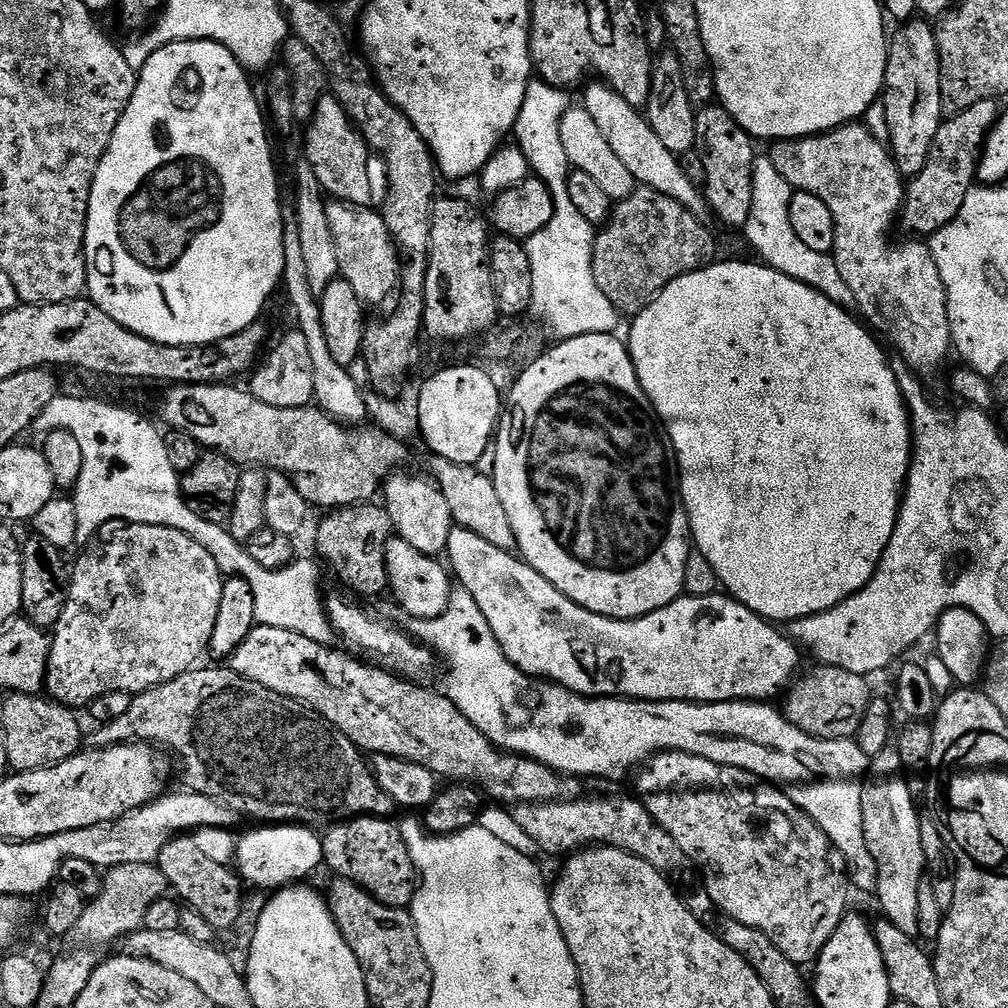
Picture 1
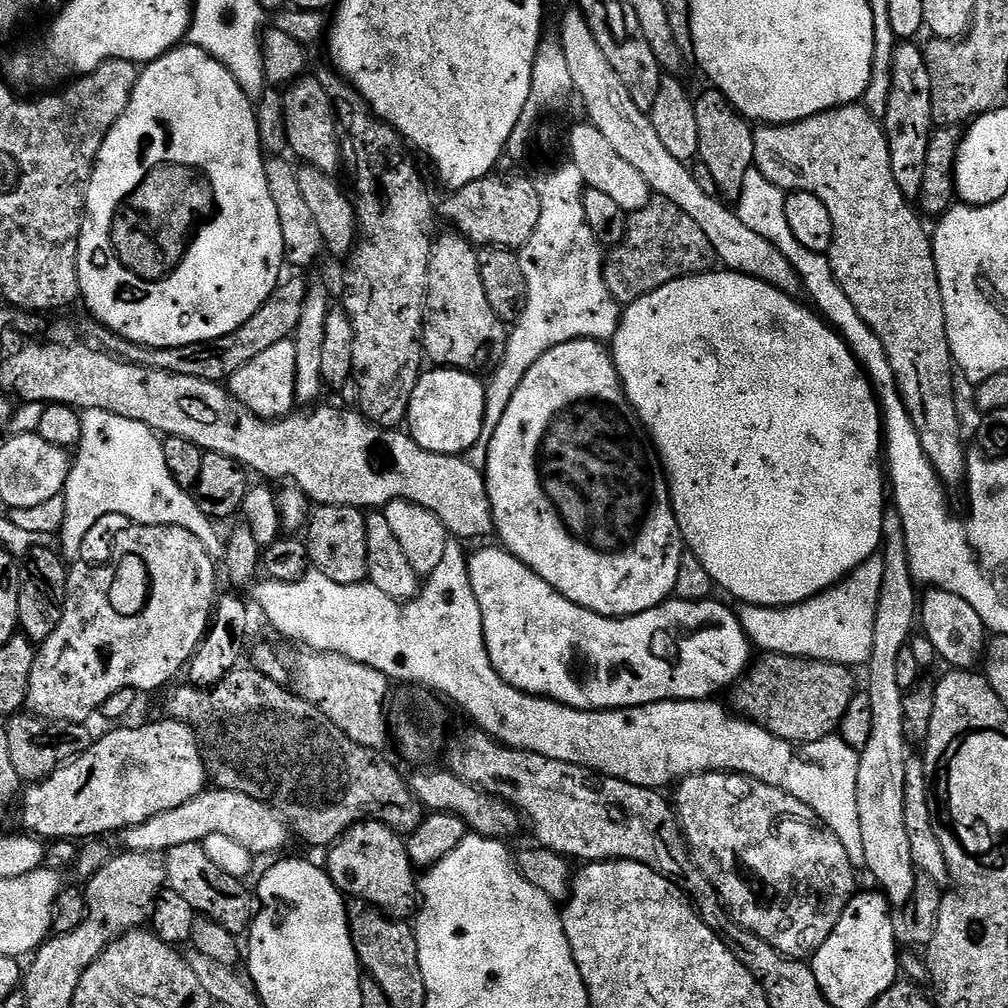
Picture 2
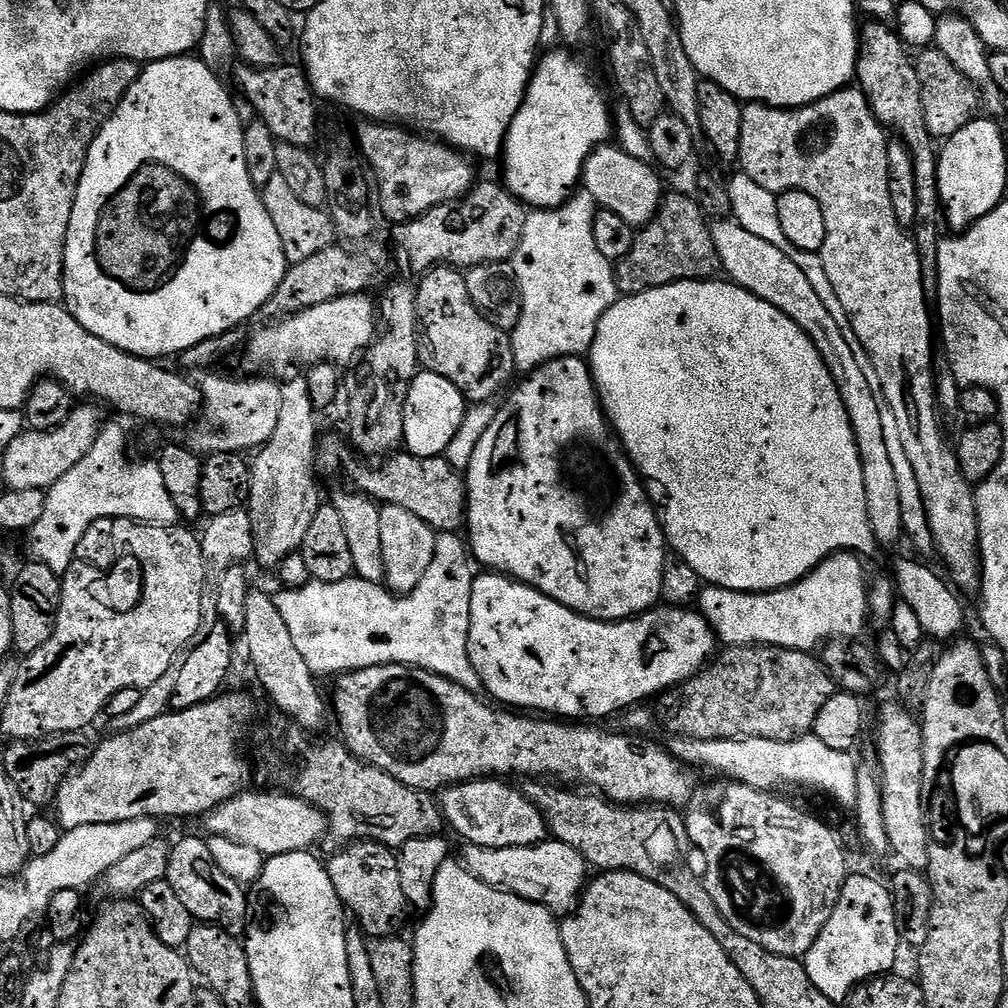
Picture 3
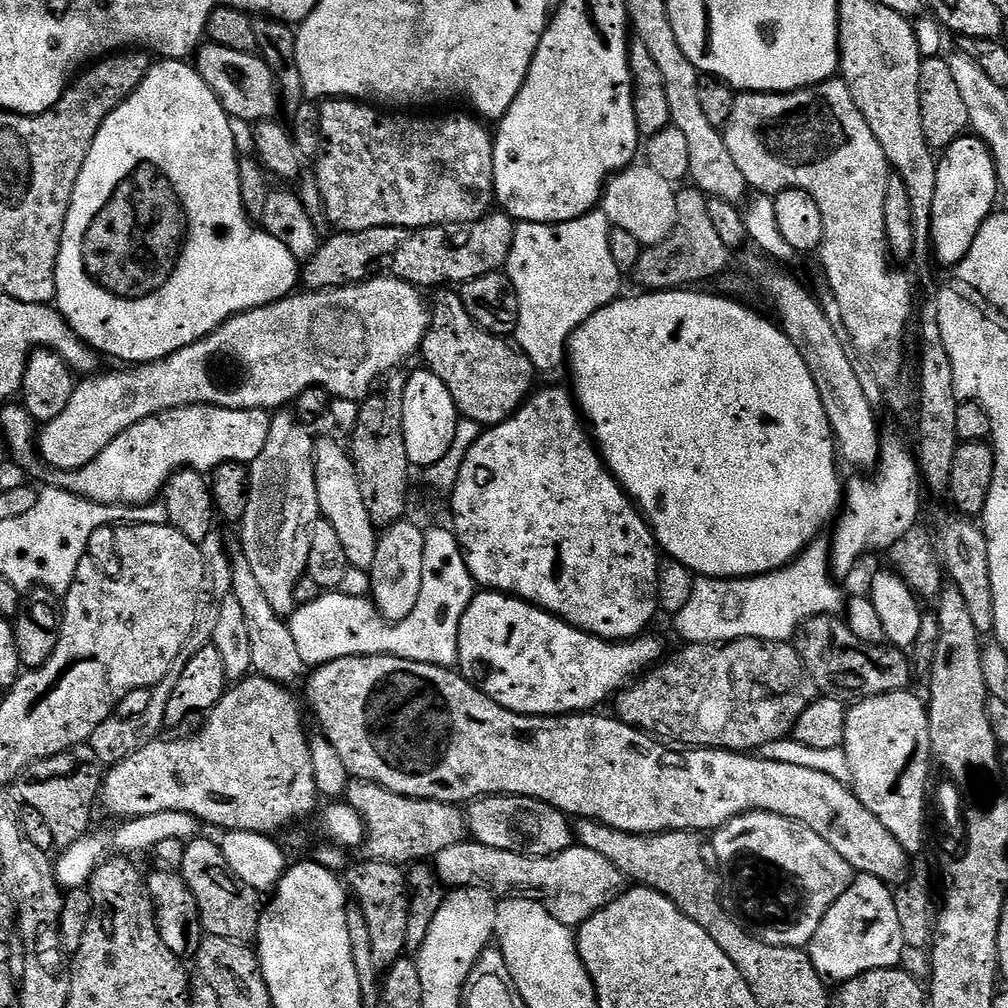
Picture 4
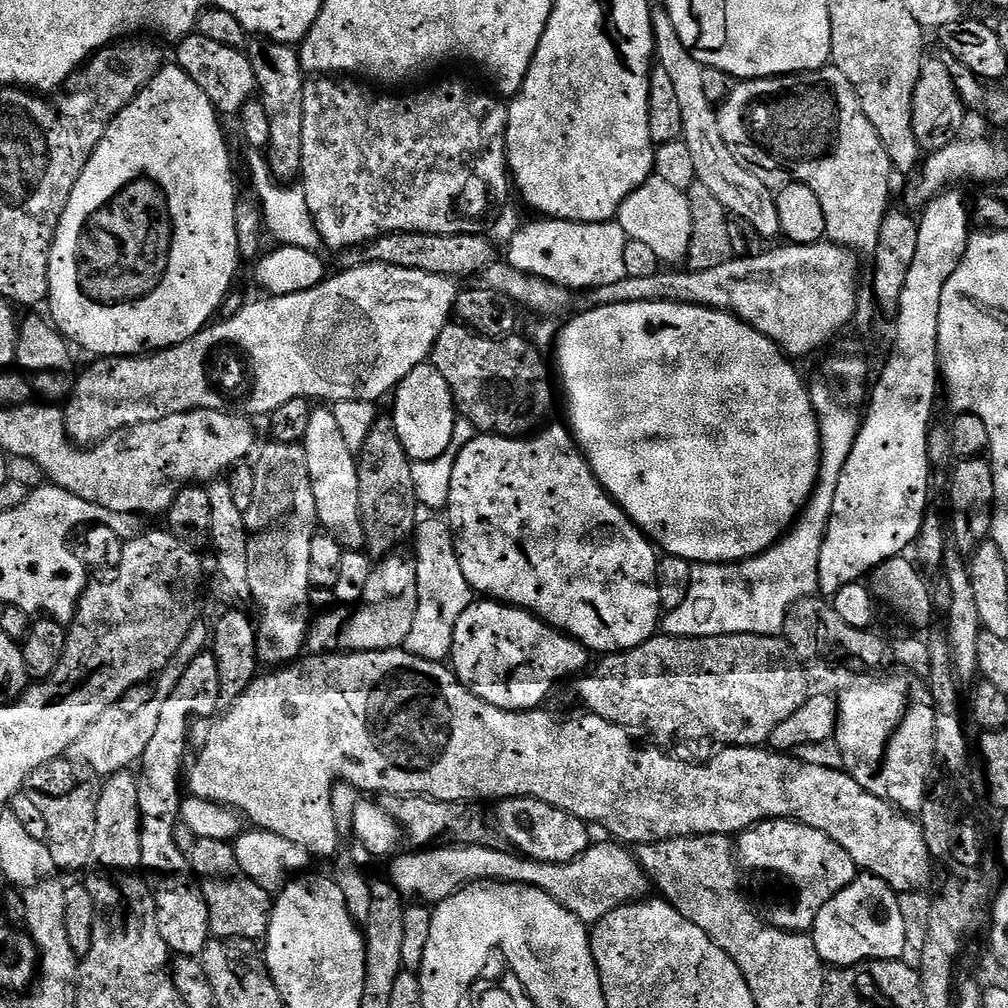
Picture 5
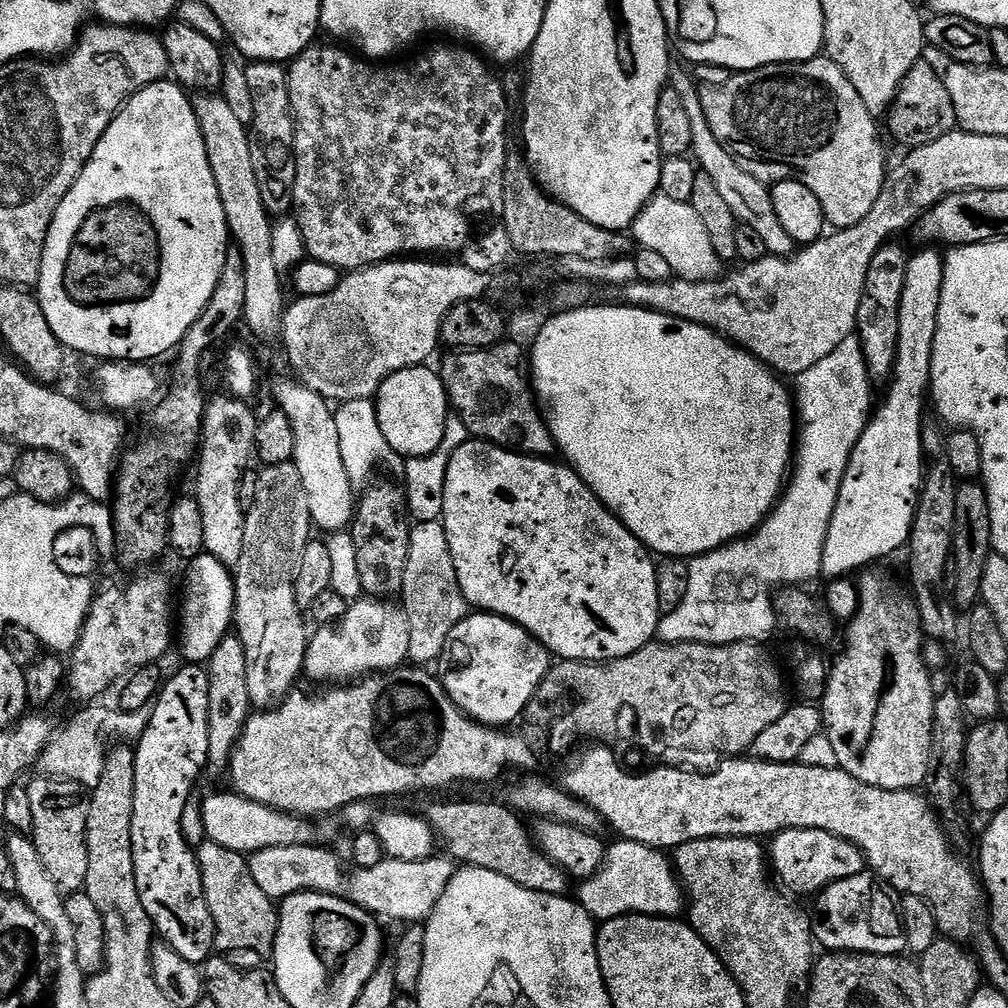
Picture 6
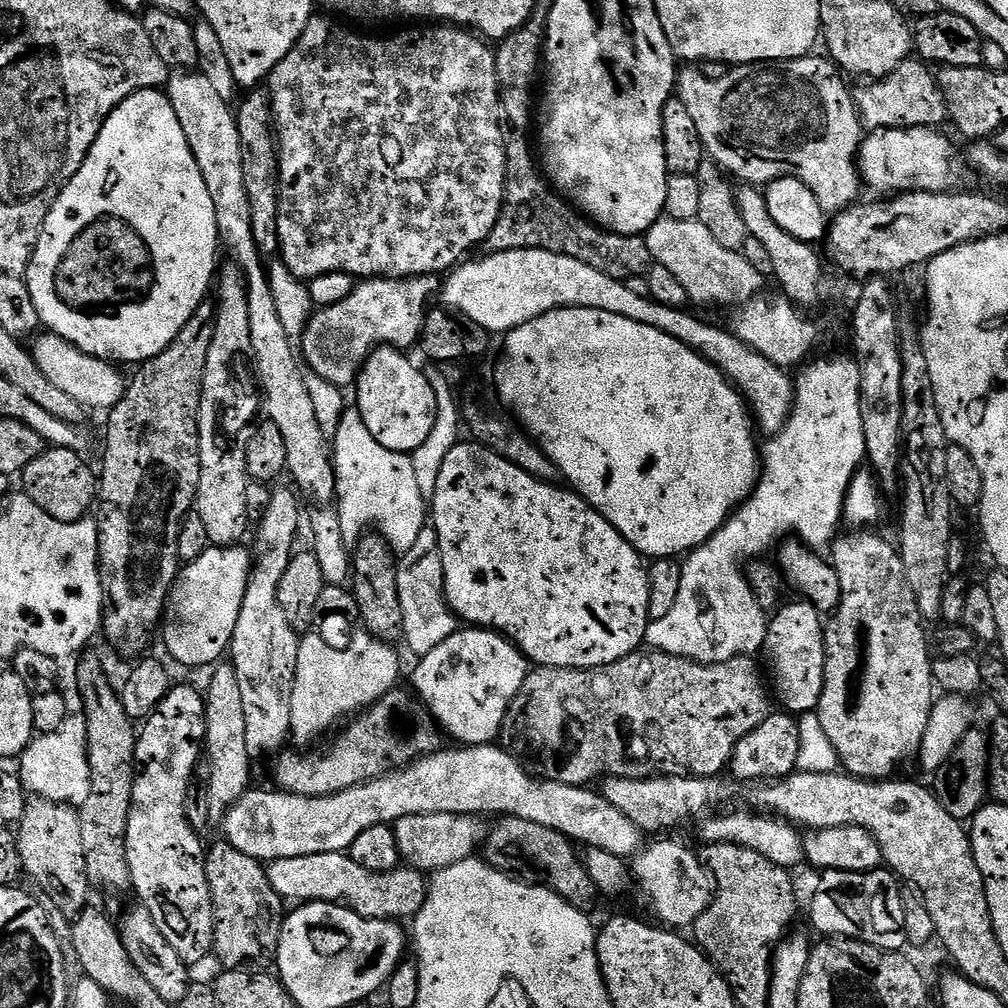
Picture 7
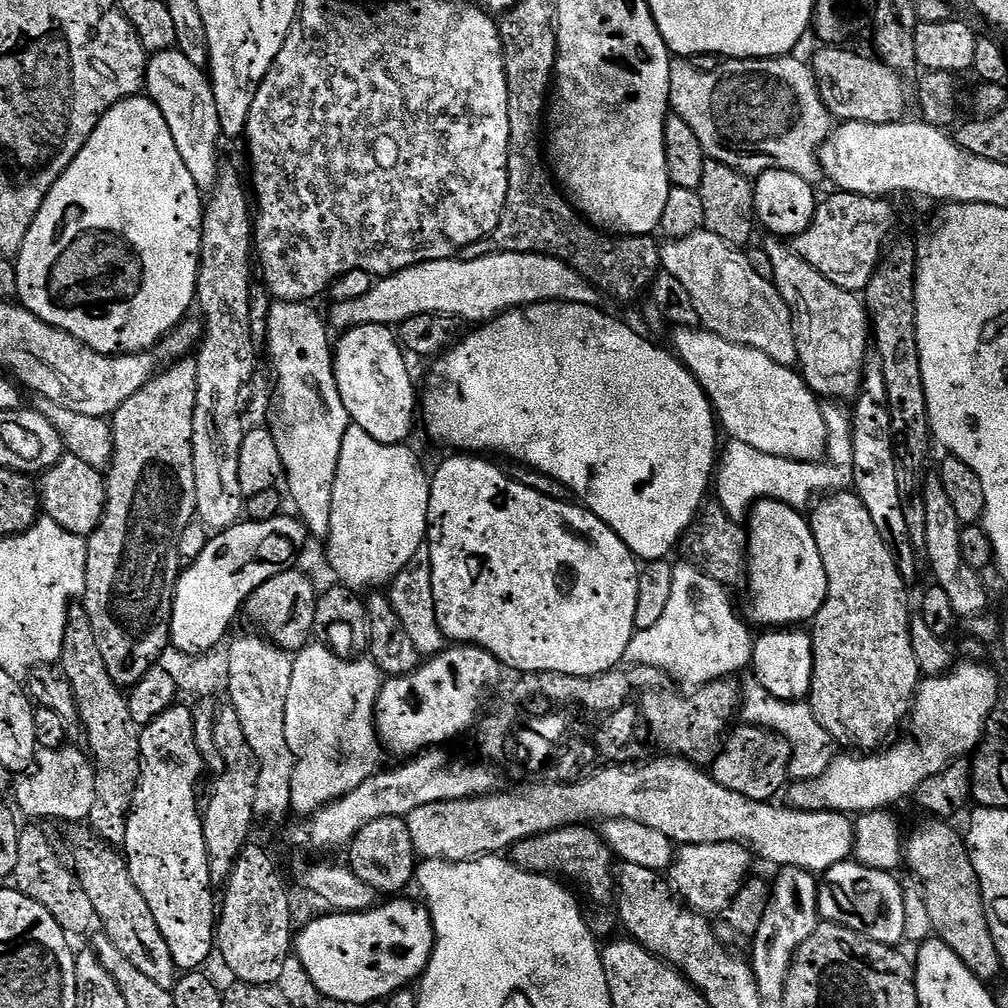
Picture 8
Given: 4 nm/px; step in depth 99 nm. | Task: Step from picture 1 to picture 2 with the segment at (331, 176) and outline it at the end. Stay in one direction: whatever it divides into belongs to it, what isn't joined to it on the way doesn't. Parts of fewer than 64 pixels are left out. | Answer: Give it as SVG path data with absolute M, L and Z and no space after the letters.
M301 78L295 81L283 93L288 146L293 153L296 151L295 159L300 159L307 167L336 174L340 168L340 144L342 148L342 136L338 131L338 113L334 102L320 85L319 79L308 79Z

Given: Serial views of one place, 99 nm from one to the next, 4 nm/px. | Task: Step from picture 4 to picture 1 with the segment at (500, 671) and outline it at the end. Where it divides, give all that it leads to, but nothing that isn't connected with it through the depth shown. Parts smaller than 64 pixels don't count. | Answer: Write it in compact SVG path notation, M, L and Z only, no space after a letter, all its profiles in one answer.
M453 527L446 560L459 587L470 593L474 602L478 602L478 610L486 614L486 622L490 622L490 630L494 630L494 638L498 638L498 646L502 646L506 658L528 676L551 680L580 696L690 700L693 704L731 700L768 702L797 679L802 652L796 641L791 635L783 636L775 623L754 614L727 594L685 594L670 602L670 606L662 606L662 610L654 610L637 620L611 620L568 600L566 594L542 578L519 555L490 546L486 538L478 538L468 528Z

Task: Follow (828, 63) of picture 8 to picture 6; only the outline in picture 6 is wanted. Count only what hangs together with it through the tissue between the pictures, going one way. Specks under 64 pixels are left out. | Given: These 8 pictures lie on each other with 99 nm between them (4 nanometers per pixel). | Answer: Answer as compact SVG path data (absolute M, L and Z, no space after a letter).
M920 59L900 83L892 107L888 109L886 123L889 134L908 150L926 146L957 127L950 93L942 84L942 78L924 60Z

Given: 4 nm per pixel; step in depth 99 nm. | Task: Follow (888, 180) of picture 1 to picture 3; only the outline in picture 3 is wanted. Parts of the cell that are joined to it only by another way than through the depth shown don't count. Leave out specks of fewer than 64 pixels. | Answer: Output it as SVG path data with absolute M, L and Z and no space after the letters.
M856 86L840 88L834 94L801 108L772 108L768 104L748 102L744 104L742 114L738 168L754 178L758 186L766 186L766 190L777 194L805 192L816 199L818 206L822 206L822 214L826 218L826 242L822 242L822 250L818 253L822 258L822 267L826 269L826 275L842 301L842 316L855 343L868 351L867 363L878 385L879 395L890 413L895 443L898 448L900 443L904 460L916 479L915 491L922 494L935 551L940 551L951 583L961 593L976 594L980 591L982 579L976 493L966 474L962 474L955 447L950 440L948 444L944 428L940 425L942 411L936 400L937 365L932 360L934 318L928 314L930 303L923 290L922 262L916 241L901 228L894 214L894 206L890 206L890 182L886 178L888 141L884 125L876 121L868 99Z

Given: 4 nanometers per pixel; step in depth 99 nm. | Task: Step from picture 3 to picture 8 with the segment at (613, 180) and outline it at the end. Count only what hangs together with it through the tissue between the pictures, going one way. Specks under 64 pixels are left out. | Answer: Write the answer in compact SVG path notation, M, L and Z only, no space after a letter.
M701 230L677 240L669 239L667 243L668 245L665 243L660 249L663 271L674 274L674 278L678 278L682 286L686 286L690 298L694 298L694 306L698 306L700 324L707 332L718 334L735 344L762 350L766 358L774 358L774 362L787 368L797 363L798 342L794 334L792 315L786 302L782 302L782 294L778 294L775 284L767 284L760 275L757 275L739 247L726 243L722 238L718 238L718 234L707 230Z

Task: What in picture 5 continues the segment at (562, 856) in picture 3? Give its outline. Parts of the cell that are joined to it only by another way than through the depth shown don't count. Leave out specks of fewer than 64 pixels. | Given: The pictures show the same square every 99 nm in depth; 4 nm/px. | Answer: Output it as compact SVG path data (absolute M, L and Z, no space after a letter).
M593 843L578 859L566 864L538 862L511 851L502 852L493 846L480 844L408 850L405 856L397 855L391 861L390 884L401 897L429 906L442 903L458 889L470 884L525 884L550 894L554 902L566 906L566 910L570 910L570 914L578 917L583 924L595 926L602 918L606 918L606 914L618 910L623 904L637 903L650 892L650 881L641 870L635 855L619 843L608 843L612 844Z

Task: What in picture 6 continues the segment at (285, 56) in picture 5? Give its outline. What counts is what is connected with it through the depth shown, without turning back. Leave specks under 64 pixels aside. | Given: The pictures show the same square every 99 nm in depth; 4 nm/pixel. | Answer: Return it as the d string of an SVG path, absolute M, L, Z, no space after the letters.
M254 60L246 67L246 82L254 102L252 123L247 125L250 163L258 178L258 190L262 190L262 206L266 206L269 217L287 217L293 211L292 187L296 181L296 122L292 119L288 69L274 60Z

